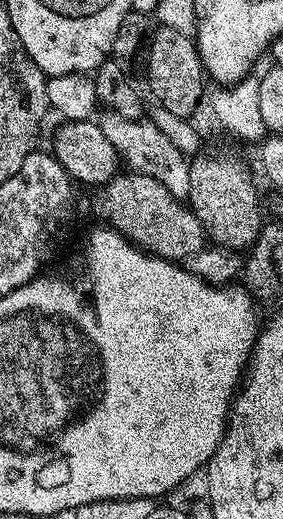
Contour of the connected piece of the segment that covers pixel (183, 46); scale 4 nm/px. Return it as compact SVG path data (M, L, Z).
M156 27L149 43L145 48L145 60L147 56L147 84L151 87L151 92L155 95L154 103L160 108L169 110L169 114L177 114L184 118L194 117L194 112L198 110L199 103L203 100L203 80L205 73L203 63L199 57L199 47L195 45L192 37L181 34L173 28Z

